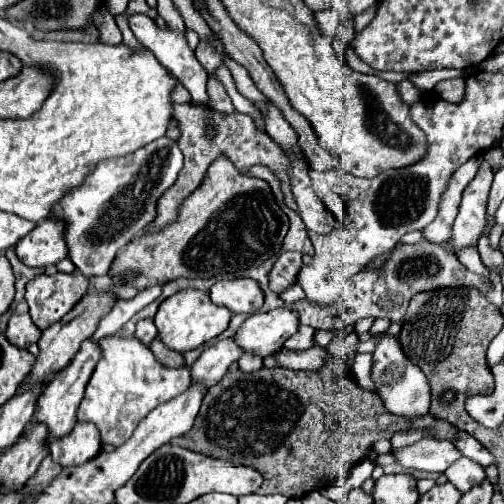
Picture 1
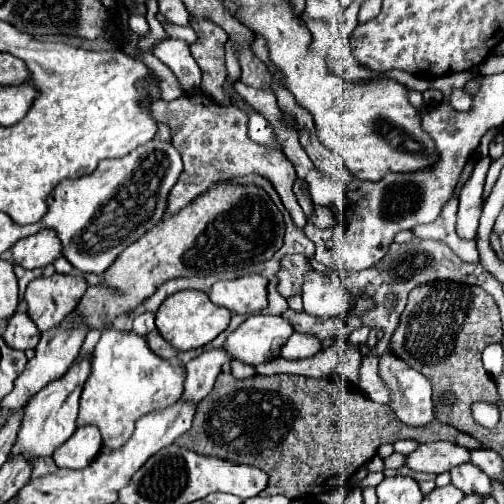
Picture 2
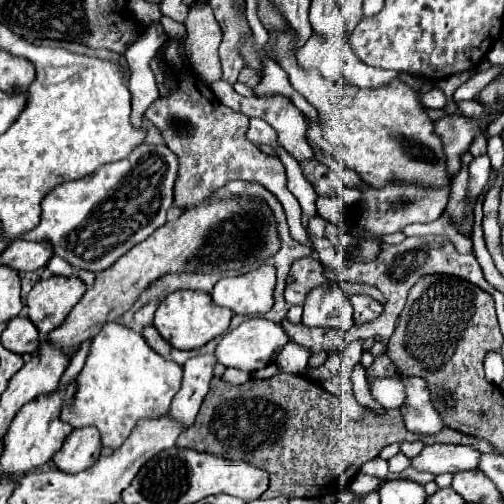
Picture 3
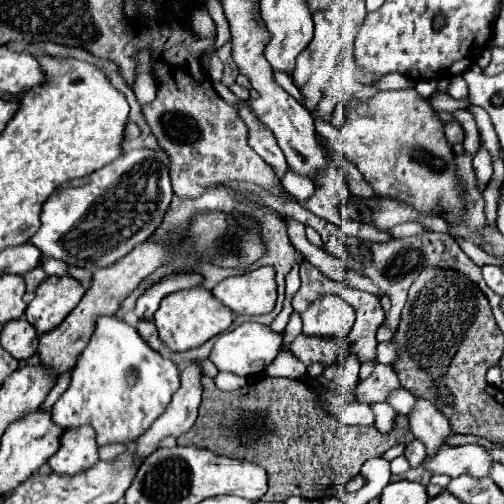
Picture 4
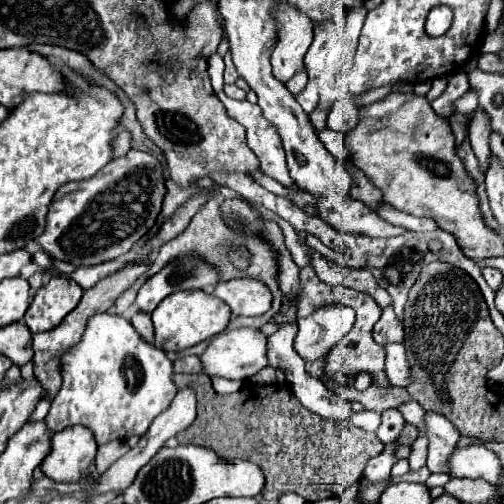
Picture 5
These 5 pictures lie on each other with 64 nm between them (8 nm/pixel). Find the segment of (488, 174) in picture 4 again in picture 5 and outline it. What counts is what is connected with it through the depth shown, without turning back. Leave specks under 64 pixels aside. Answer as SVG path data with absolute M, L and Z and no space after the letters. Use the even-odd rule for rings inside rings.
M476 108L476 112L472 114L472 122L470 122L470 144L478 158L478 166L482 172L486 172L492 162L492 150L488 146L490 132L492 128L490 128L488 114L482 108Z

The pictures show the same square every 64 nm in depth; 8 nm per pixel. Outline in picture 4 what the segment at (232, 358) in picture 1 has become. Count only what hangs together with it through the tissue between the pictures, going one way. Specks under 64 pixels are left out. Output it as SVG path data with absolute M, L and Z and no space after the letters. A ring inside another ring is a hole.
M188 362L184 368L184 374L180 374L182 386L180 390L172 396L172 402L168 404L166 412L156 418L156 422L140 436L140 446L138 454L142 458L150 456L156 448L160 438L164 436L180 436L188 432L198 416L200 400L202 400L202 366L198 362Z

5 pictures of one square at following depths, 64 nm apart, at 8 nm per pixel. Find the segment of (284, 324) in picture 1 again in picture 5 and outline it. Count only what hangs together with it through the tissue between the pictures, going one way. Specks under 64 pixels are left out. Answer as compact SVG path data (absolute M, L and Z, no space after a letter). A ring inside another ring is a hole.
M236 328L220 332L212 338L208 350L200 356L206 366L206 374L210 378L224 376L232 380L248 380L256 372L268 366L268 336L260 332L260 328Z

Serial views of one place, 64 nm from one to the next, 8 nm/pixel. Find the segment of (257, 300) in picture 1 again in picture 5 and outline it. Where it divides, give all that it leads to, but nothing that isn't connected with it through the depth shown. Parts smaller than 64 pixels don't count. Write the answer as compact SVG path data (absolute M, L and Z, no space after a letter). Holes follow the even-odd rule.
M256 278L218 282L212 294L226 302L236 316L260 316L272 306L272 292Z

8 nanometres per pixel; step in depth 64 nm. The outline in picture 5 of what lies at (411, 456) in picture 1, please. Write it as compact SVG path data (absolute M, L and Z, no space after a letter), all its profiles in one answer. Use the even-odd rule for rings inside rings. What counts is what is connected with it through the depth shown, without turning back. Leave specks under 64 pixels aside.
M472 444L458 448L448 458L448 470L452 478L482 478L490 484L496 484L502 466L492 450L484 448L482 444Z

